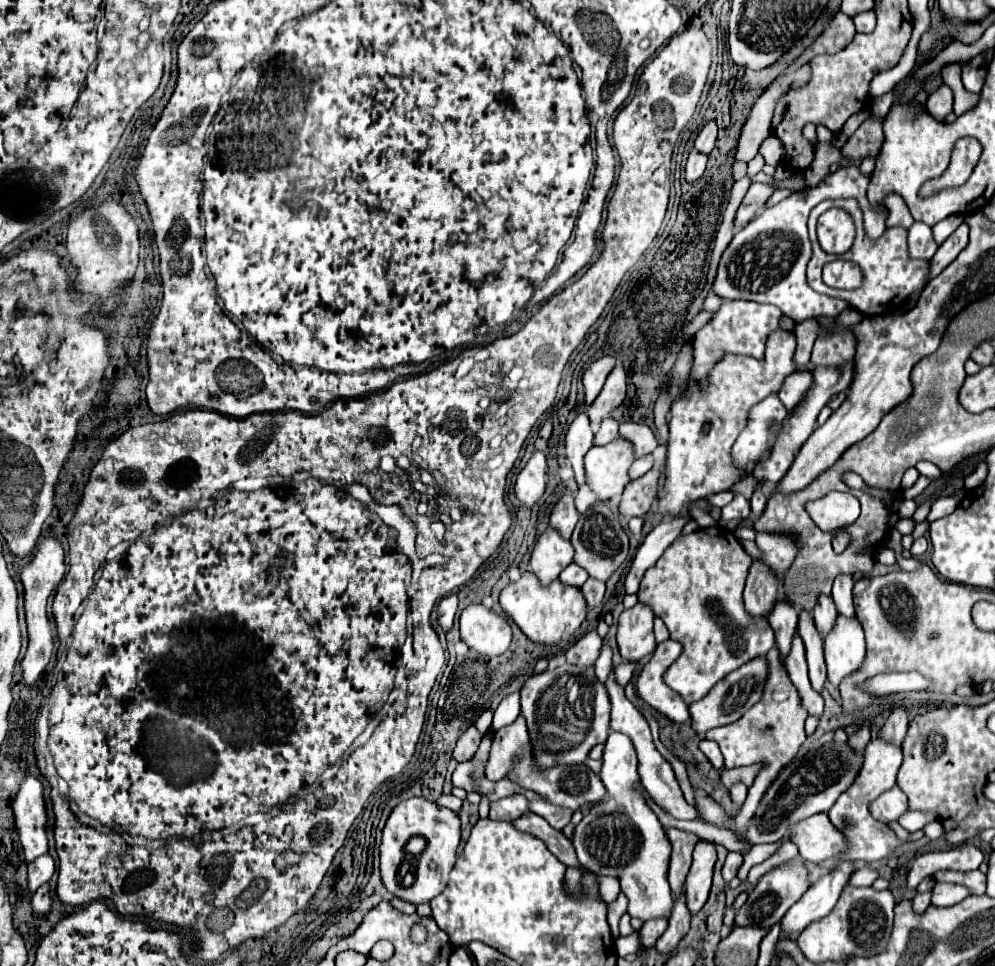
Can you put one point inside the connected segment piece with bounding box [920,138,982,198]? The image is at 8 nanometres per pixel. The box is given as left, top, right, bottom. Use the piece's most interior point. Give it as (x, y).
(966, 151)

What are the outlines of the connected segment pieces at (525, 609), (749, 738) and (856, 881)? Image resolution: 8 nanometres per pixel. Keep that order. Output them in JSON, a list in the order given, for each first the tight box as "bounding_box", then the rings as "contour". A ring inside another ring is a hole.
[{"bounding_box":[500,572,586,644],"contour":[[[524,572],[518,582],[510,582],[502,594],[500,604],[506,614],[520,626],[520,630],[532,640],[540,644],[556,644],[564,634],[574,634],[582,620],[586,618],[586,602],[576,586],[566,586],[560,580],[542,586],[536,574]]]},{"bounding_box":[704,648,808,832],"contour":[[[772,648],[766,654],[768,666],[770,666],[770,674],[768,674],[768,684],[764,690],[764,696],[758,704],[754,704],[740,720],[728,724],[728,726],[720,726],[720,728],[712,728],[704,734],[704,738],[714,740],[720,744],[720,750],[724,754],[724,762],[726,768],[740,768],[740,766],[750,766],[750,764],[766,764],[760,774],[756,776],[754,784],[748,790],[748,798],[742,806],[742,812],[736,818],[736,830],[744,832],[748,826],[748,820],[754,816],[756,806],[760,802],[760,798],[764,796],[766,788],[770,786],[770,782],[776,778],[776,774],[790,764],[790,760],[796,756],[796,752],[800,750],[800,746],[806,740],[806,732],[804,732],[804,720],[808,716],[806,708],[802,706],[802,698],[796,690],[796,686],[792,684],[782,660],[780,660],[780,650]]]},{"bounding_box":[850,866,878,886],"contour":[[[864,866],[860,870],[856,870],[850,878],[850,884],[852,886],[872,886],[872,882],[878,878],[878,870],[870,868],[870,866]]]}]

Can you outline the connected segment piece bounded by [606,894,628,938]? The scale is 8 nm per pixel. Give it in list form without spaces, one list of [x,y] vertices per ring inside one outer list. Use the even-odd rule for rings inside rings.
[[[620,894],[614,902],[606,904],[606,906],[608,906],[608,924],[610,924],[612,938],[618,938],[618,936],[620,936],[620,934],[618,934],[618,922],[620,922],[624,910],[626,910],[626,902],[628,902],[628,900],[624,898],[624,894]]]

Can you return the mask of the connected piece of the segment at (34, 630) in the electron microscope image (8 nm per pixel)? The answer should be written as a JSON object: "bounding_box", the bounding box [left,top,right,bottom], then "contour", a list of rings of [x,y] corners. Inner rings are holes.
{"bounding_box":[20,538,64,686],"contour":[[[46,538],[34,552],[32,560],[24,566],[20,580],[24,584],[24,608],[26,608],[26,624],[28,624],[28,650],[24,654],[24,660],[20,662],[22,666],[22,680],[26,686],[34,686],[36,680],[40,678],[40,674],[44,672],[50,656],[52,656],[52,648],[54,648],[54,638],[50,632],[50,624],[48,624],[48,614],[46,614],[46,602],[48,596],[52,594],[52,590],[60,584],[60,580],[64,578],[64,550],[60,546],[60,542],[56,538]]]}

